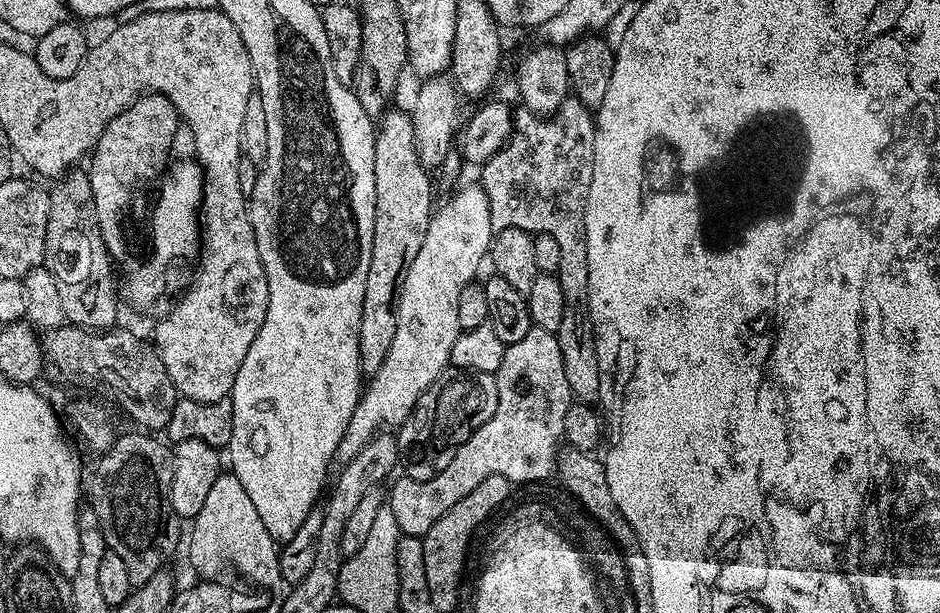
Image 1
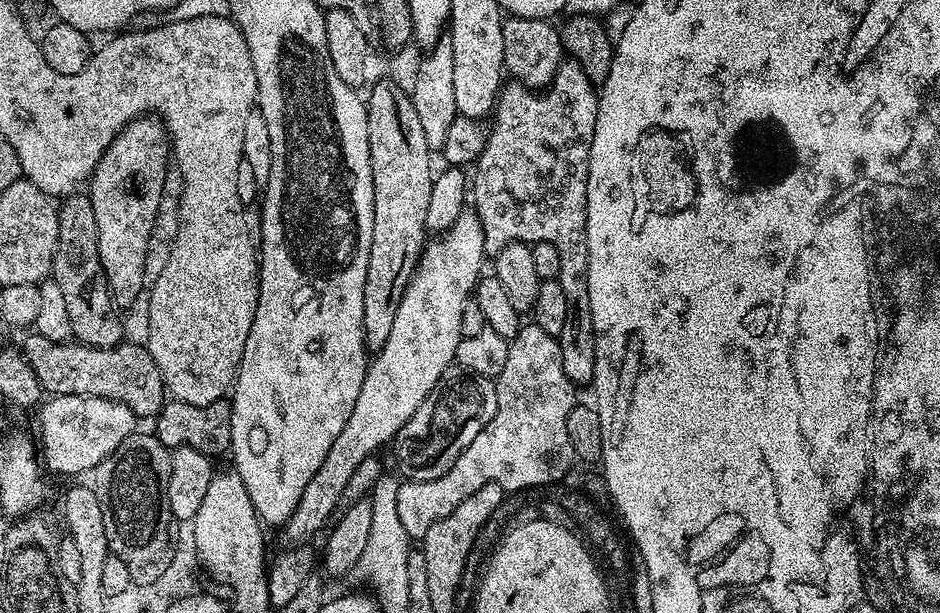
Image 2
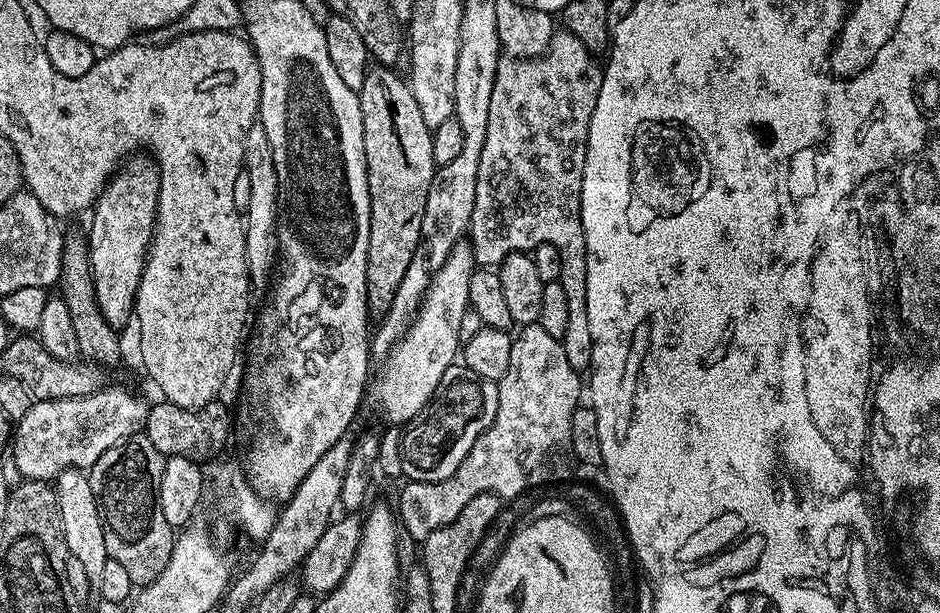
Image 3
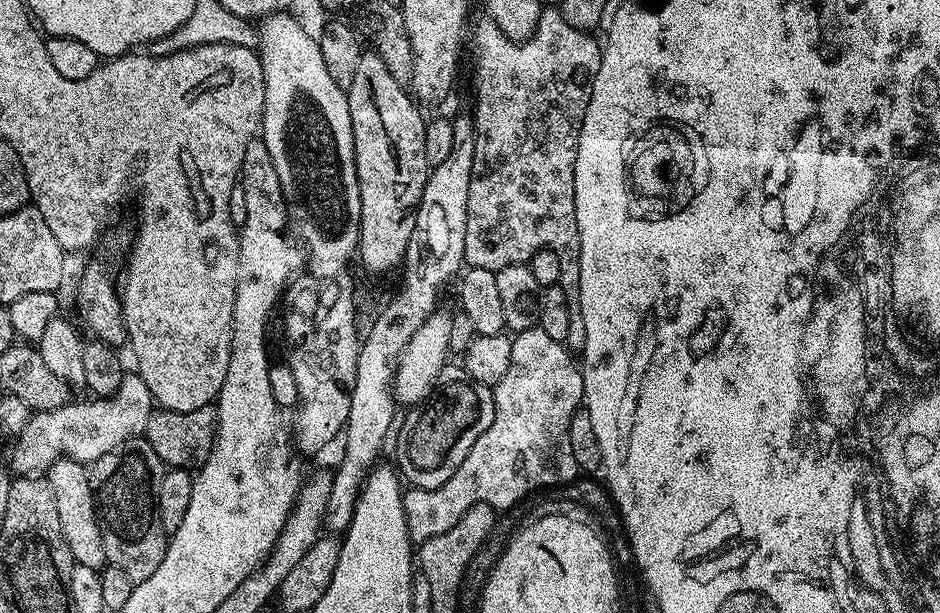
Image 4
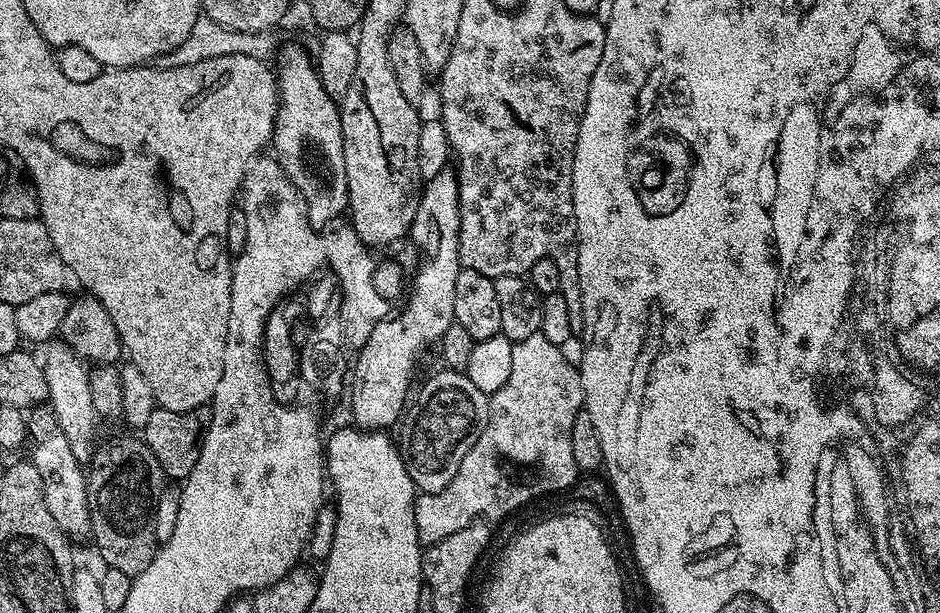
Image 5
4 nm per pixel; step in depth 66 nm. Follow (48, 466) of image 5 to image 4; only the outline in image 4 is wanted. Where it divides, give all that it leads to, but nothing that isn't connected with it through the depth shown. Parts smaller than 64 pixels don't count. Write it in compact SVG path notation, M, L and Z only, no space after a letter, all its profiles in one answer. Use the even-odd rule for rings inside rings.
M61 458L48 467L46 479L58 506L58 523L62 526L62 538L66 538L66 546L70 546L73 561L82 566L103 569L106 557L102 546L102 530L96 517L96 499L92 493L89 469L77 460Z

